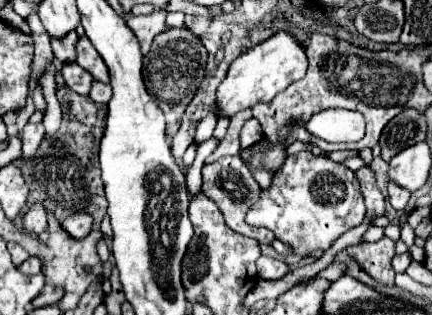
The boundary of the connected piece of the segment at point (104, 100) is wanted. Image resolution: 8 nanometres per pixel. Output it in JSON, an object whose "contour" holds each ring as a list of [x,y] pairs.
{"contour":[[[96,82],[92,84],[92,90],[90,90],[90,98],[96,102],[96,104],[108,104],[110,98],[112,98],[112,88],[110,84],[102,84],[102,82]]]}

